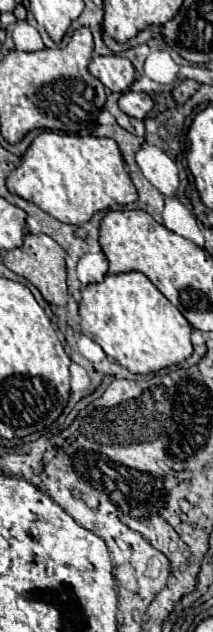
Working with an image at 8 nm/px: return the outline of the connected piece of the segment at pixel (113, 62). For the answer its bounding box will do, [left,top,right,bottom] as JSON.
[89,53,135,93]

